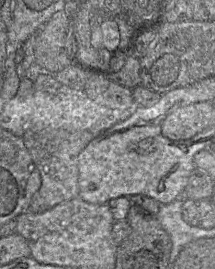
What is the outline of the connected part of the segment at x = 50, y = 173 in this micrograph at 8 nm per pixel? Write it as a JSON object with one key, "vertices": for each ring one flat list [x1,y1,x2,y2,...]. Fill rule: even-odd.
{"vertices":[[35,70,32,72,33,80,33,113,22,136,24,145,29,151,33,163,41,176,41,186,33,195,28,211,31,213,44,212,57,204,78,197,79,169,78,156,90,141,99,136,118,122,127,119,134,112,134,107,128,109,112,109,95,103,83,90,72,89,60,83,55,73]]}

